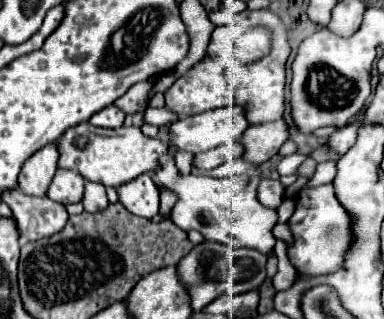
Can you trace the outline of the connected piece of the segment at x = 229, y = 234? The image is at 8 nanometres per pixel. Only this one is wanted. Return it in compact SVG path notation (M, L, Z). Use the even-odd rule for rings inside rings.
M172 122L160 126L158 138L168 146L168 152L160 160L160 166L152 172L152 180L158 188L172 190L178 200L172 208L172 222L182 230L198 230L206 240L222 242L228 246L246 246L254 248L262 254L268 254L276 238L272 236L272 228L278 222L278 212L274 208L266 208L256 200L256 188L258 178L250 174L230 176L230 178L210 178L210 176L198 176L198 174L180 174L174 164L174 148L168 142L168 126Z

